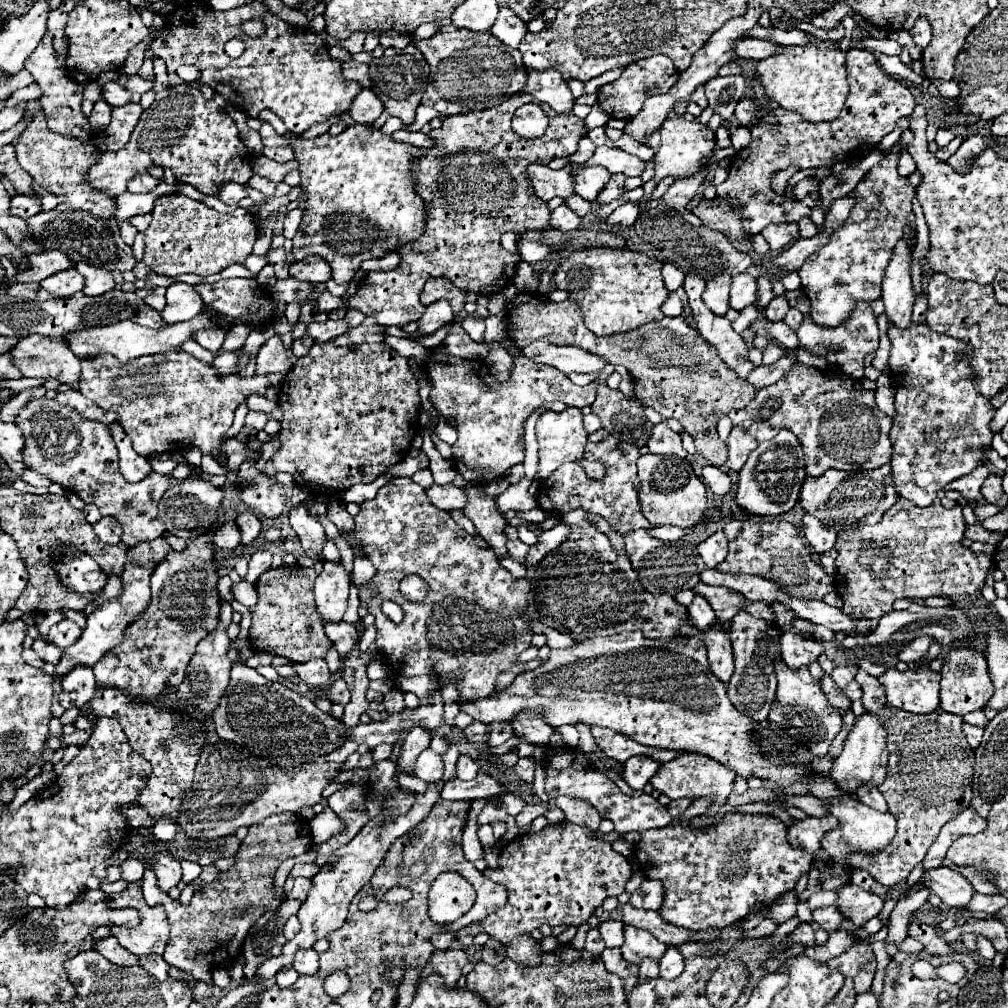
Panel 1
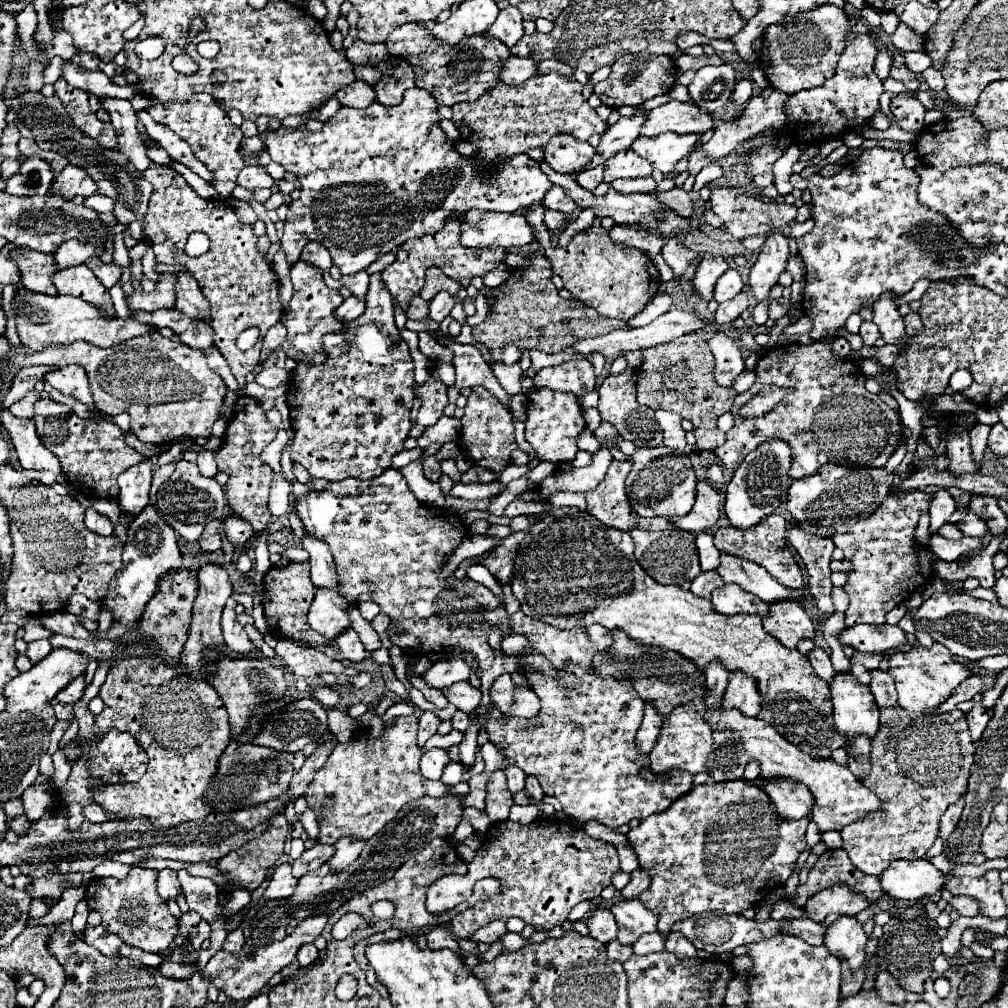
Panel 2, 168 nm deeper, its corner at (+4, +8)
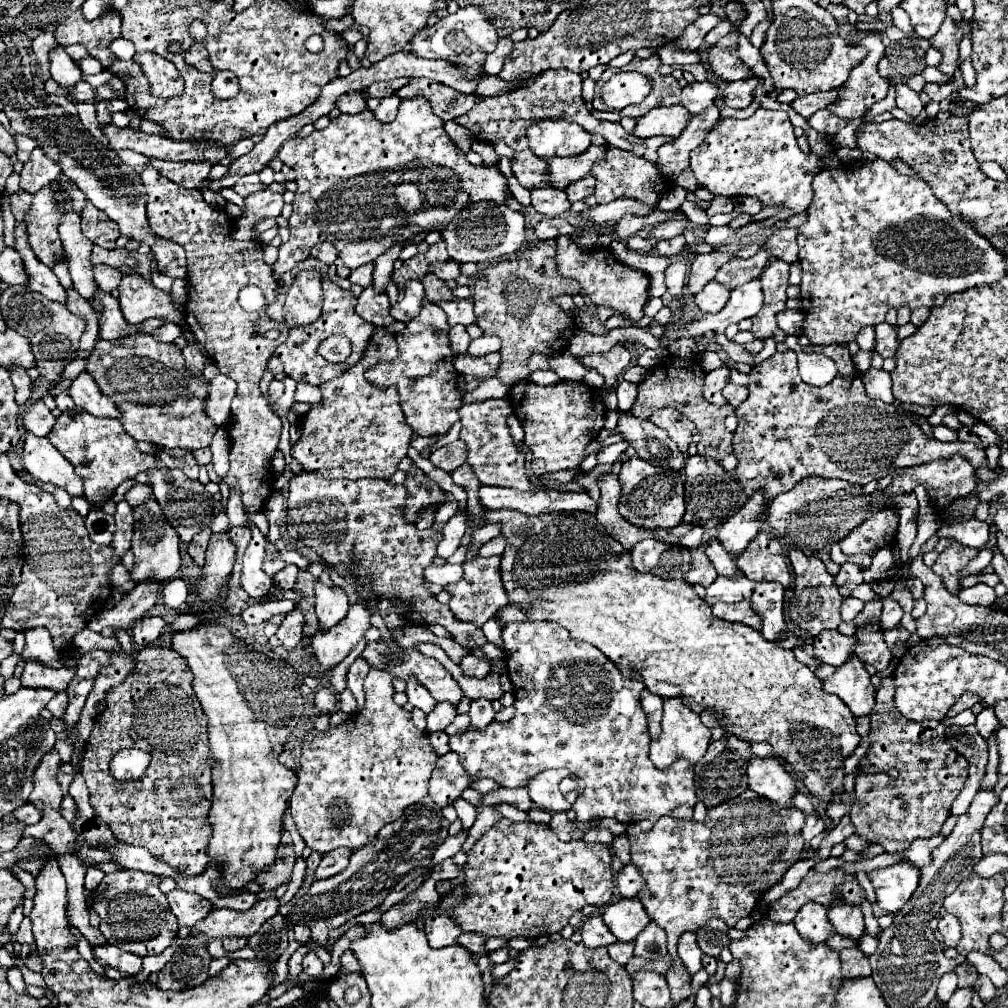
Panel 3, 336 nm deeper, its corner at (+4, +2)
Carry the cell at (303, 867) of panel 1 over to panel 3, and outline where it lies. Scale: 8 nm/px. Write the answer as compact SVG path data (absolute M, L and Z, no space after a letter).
M345 847L335 849L335 851L331 851L331 853L325 853L325 855L321 857L321 865L319 865L317 871L315 871L317 879L329 879L329 877L341 873L341 871L349 865L351 853L353 853L353 851L351 851L351 849L345 849Z

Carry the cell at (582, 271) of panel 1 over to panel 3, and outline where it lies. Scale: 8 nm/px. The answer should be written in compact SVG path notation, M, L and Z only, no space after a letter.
M561 237L557 241L559 241L557 265L559 265L559 273L563 277L577 279L581 283L581 289L589 293L589 297L595 305L613 307L617 311L627 313L633 321L641 321L643 307L649 301L649 275L647 273L631 269L631 267L615 261L609 249L595 249L591 253L583 253L569 237Z

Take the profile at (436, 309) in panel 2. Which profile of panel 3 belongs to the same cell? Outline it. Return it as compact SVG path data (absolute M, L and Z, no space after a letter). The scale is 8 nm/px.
M443 301L439 307L447 313L449 325L471 325L475 323L475 313L473 313L473 303L471 301Z

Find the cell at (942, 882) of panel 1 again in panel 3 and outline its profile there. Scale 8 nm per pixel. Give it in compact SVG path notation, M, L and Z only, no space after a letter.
M897 863L893 867L873 869L867 873L877 895L877 905L885 913L897 913L913 895L919 881L919 867Z

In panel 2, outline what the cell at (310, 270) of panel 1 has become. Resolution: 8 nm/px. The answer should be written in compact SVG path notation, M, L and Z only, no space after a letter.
M317 241L307 243L307 247L303 249L299 261L305 261L309 265L315 265L321 271L329 271L329 267L333 265L331 263L331 257L329 257L329 251L321 243L317 243Z

